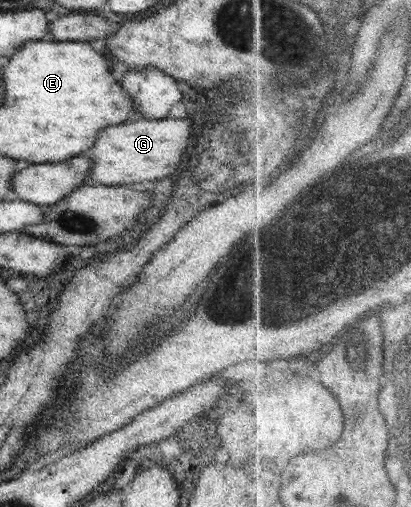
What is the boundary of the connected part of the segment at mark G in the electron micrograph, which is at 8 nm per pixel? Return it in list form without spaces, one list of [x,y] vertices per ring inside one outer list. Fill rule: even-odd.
[[[147,119],[117,127],[101,129],[93,146],[85,154],[93,161],[89,173],[89,180],[93,184],[109,185],[135,185],[143,182],[152,182],[163,177],[174,175],[185,146],[189,144],[189,121],[185,119]]]

